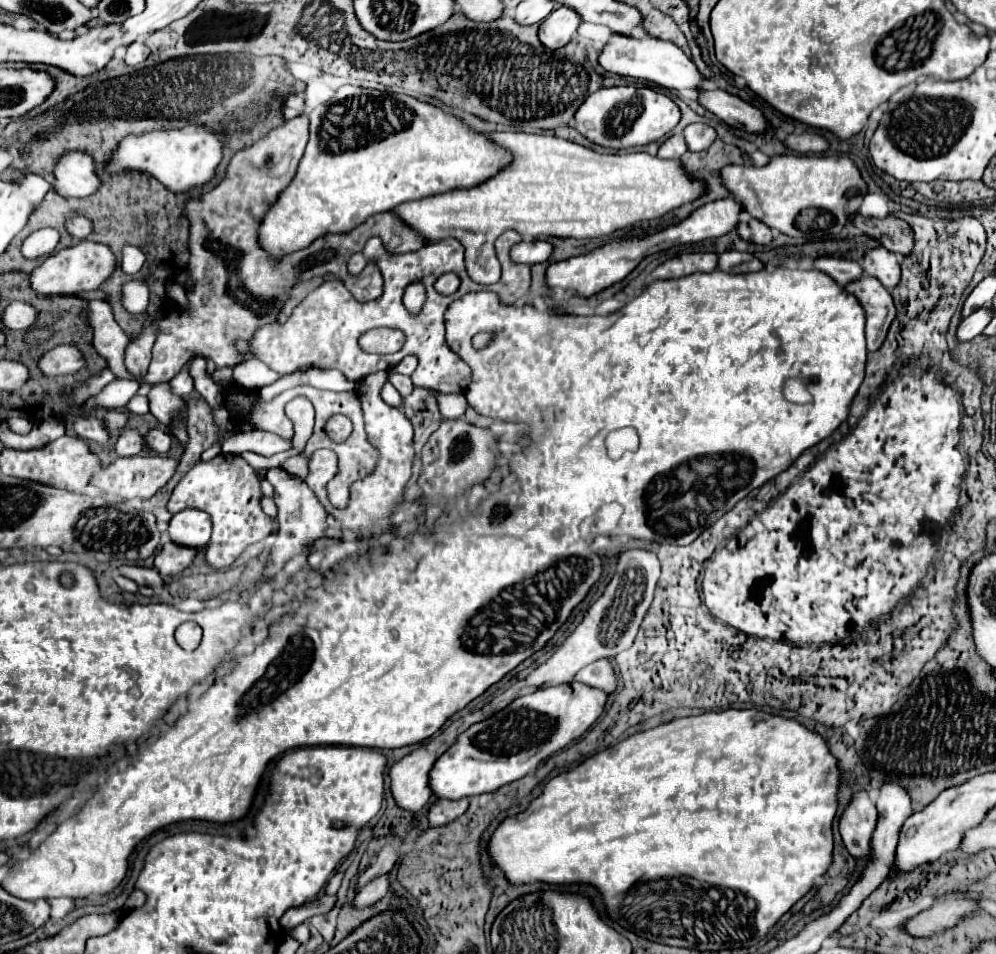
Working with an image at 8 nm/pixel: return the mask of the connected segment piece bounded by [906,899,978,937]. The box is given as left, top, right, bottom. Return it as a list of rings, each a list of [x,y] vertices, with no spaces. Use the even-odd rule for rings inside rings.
[[[940,899],[930,909],[910,919],[906,929],[916,937],[928,937],[938,931],[954,927],[964,917],[970,917],[976,909],[978,905],[970,899]]]

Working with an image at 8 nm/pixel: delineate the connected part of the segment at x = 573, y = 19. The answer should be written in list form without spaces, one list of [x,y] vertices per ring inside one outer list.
[[[558,7],[546,17],[546,21],[540,23],[538,39],[546,49],[558,49],[570,43],[572,35],[580,27],[580,15],[570,7]]]

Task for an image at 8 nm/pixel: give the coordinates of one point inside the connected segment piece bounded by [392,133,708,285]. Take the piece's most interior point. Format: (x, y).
(553, 187)

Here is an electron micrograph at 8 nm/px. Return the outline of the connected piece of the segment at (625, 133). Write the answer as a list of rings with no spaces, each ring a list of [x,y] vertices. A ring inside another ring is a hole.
[[[626,85],[592,93],[578,107],[574,121],[576,121],[574,129],[582,133],[588,141],[608,149],[630,149],[630,147],[648,145],[670,133],[680,121],[680,109],[664,93],[658,93],[650,87]]]

